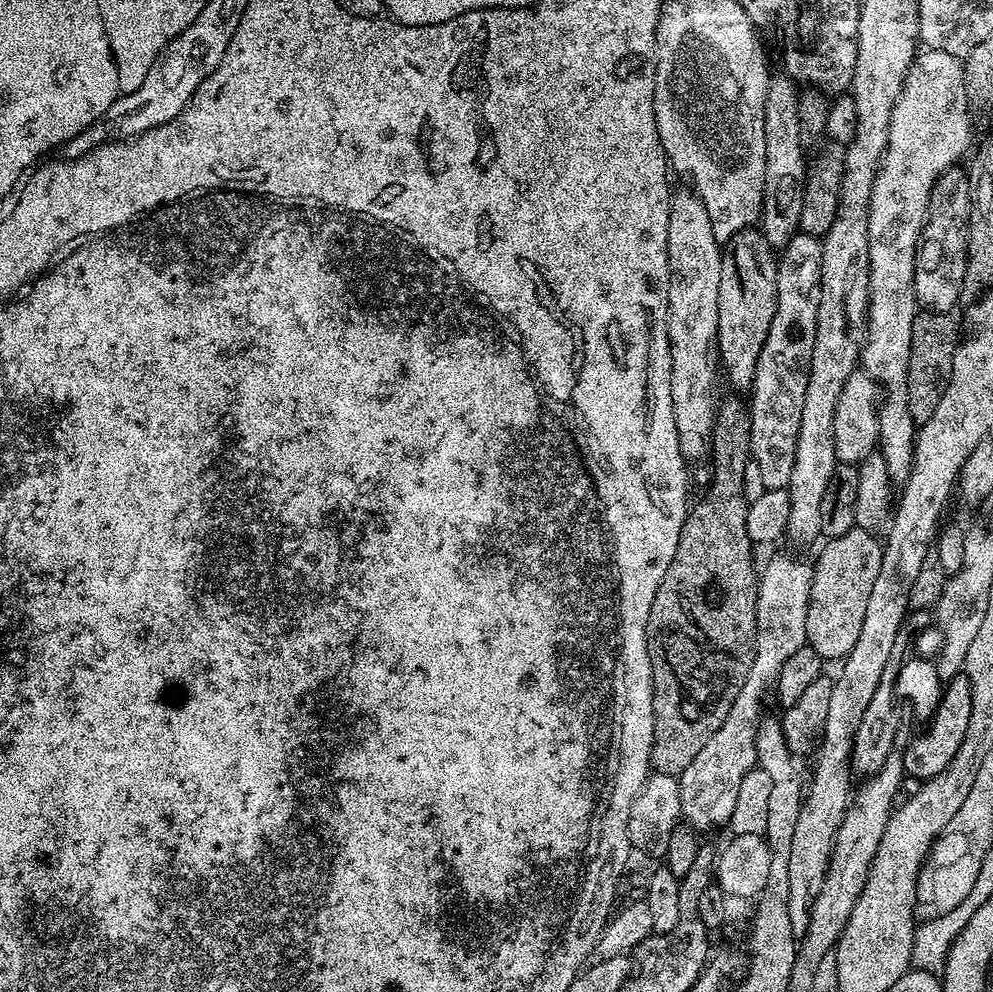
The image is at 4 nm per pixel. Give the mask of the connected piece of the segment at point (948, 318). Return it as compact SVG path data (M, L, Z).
M917 311L914 318L914 330L910 334L910 362L906 378L906 394L910 418L917 426L925 424L934 415L942 394L950 382L954 370L954 354L961 342L962 332L956 329L955 315L947 312Z

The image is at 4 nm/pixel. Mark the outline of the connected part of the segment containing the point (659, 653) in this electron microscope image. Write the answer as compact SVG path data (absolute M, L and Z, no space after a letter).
M732 394L729 400L721 399L716 410L716 422L712 427L712 442L710 445L710 461L712 460L712 481L708 484L708 493L700 501L693 503L688 510L688 516L682 526L682 534L678 538L678 550L674 550L674 558L658 586L658 594L654 594L654 606L650 606L650 618L646 622L646 646L650 654L652 667L652 693L654 694L654 746L652 747L653 773L661 772L667 776L679 778L682 770L694 762L694 757L702 751L702 746L710 742L710 734L726 722L726 714L730 714L730 706L734 706L734 698L738 698L738 690L742 690L742 682L746 682L746 674L750 674L750 666L756 653L756 585L758 583L758 568L754 563L752 543L746 534L746 510L749 500L744 497L742 477L746 474L746 466L752 459L752 443L750 442L749 405L739 400L739 395Z

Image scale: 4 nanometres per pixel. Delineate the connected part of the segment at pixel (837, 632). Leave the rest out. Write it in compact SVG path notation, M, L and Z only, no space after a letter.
M858 527L851 528L849 532L838 538L825 539L820 557L814 560L810 602L806 610L806 638L807 647L814 649L821 661L843 661L844 657L850 654L850 650L854 650L854 642L858 642L858 633L862 630L862 618L866 618L866 605L874 587L874 581L878 578L878 569L882 567L884 549L881 541L876 539L873 533Z

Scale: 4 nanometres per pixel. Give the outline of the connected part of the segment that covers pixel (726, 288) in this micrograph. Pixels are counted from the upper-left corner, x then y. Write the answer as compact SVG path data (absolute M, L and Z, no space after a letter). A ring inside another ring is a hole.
M759 227L743 228L738 234L723 241L720 261L722 274L718 278L718 326L715 351L722 376L728 379L732 390L751 389L758 366L758 354L766 334L770 334L770 322L774 322L774 310L778 306L777 249L766 242Z

